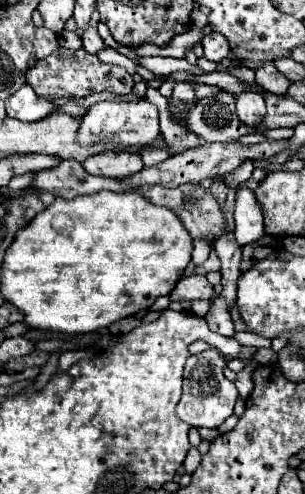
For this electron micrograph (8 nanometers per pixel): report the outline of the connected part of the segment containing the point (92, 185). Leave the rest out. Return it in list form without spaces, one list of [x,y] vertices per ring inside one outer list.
[[[63,160],[53,170],[41,170],[35,176],[33,186],[47,190],[63,200],[73,200],[79,194],[95,194],[99,190],[113,190],[113,192],[131,190],[129,186],[123,186],[119,180],[87,174],[85,168],[75,160]]]

